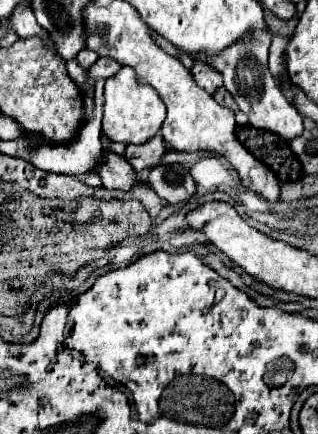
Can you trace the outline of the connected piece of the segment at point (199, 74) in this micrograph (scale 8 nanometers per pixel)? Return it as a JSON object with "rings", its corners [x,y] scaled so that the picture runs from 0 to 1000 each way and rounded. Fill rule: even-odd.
{"rings":[[[623,136],[604,141],[604,177],[654,214],[673,214],[698,196],[698,173],[679,159],[667,159],[654,145],[623,141]]]}

